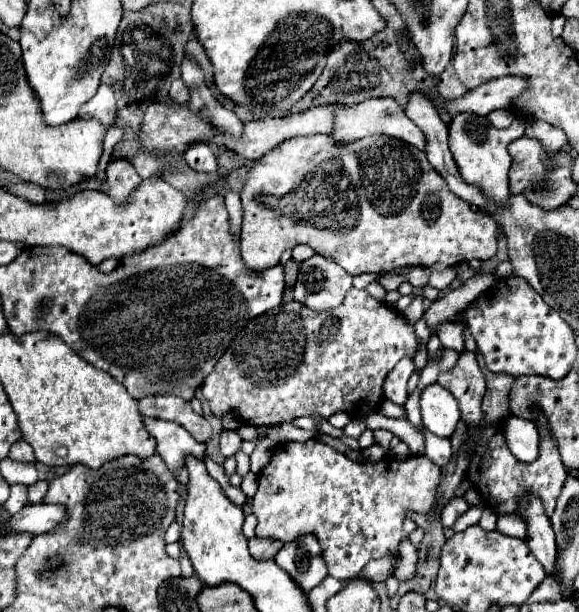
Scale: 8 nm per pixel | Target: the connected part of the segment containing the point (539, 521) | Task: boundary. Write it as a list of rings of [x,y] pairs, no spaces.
[[[529,500],[529,504],[523,504],[523,508],[523,516],[527,516],[527,520],[523,520],[527,526],[527,546],[545,566],[545,570],[555,574],[555,534],[547,514],[543,512],[543,504],[539,504],[539,500]]]

